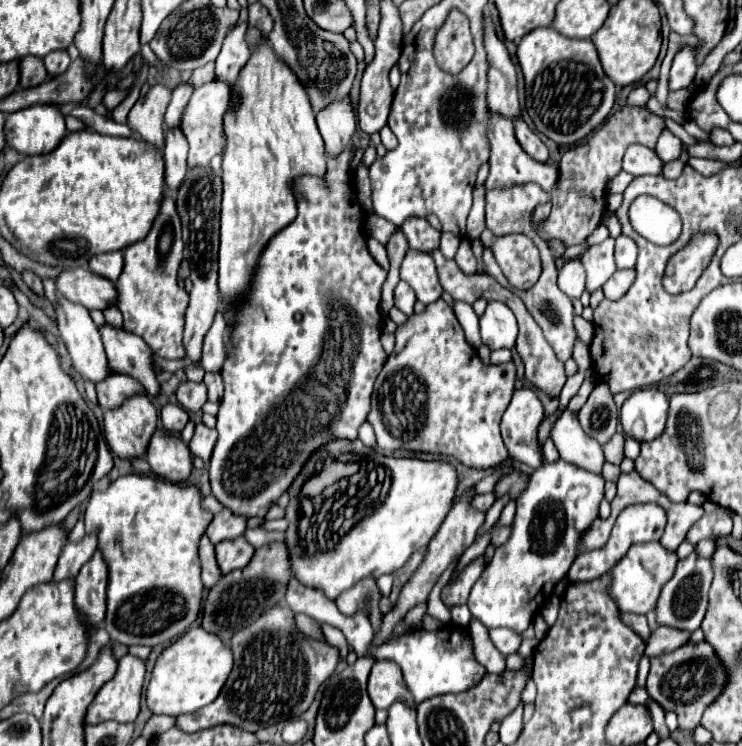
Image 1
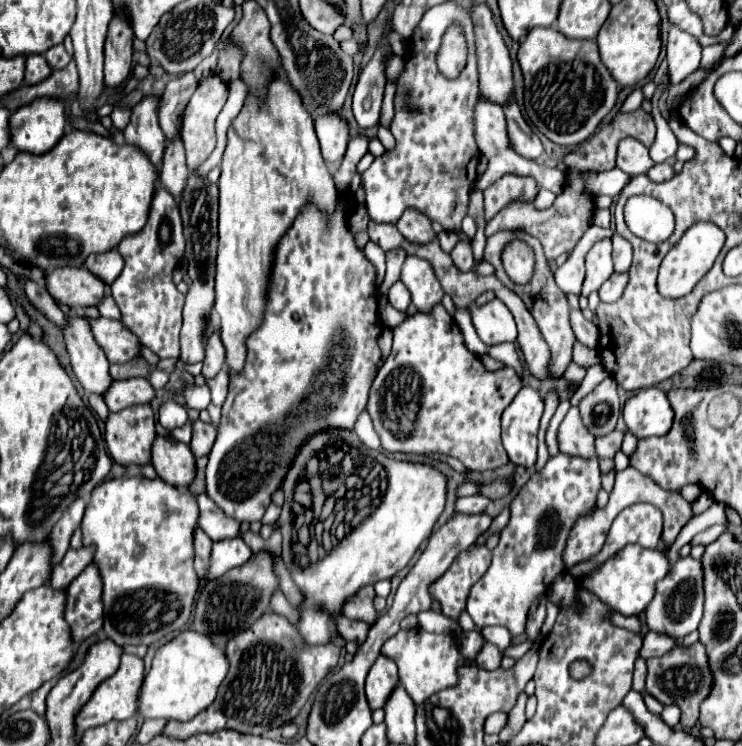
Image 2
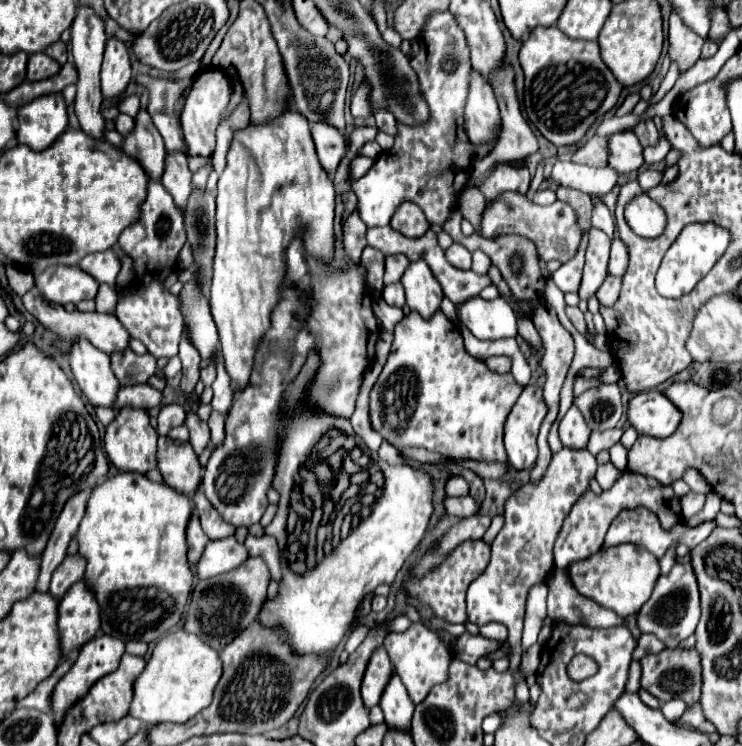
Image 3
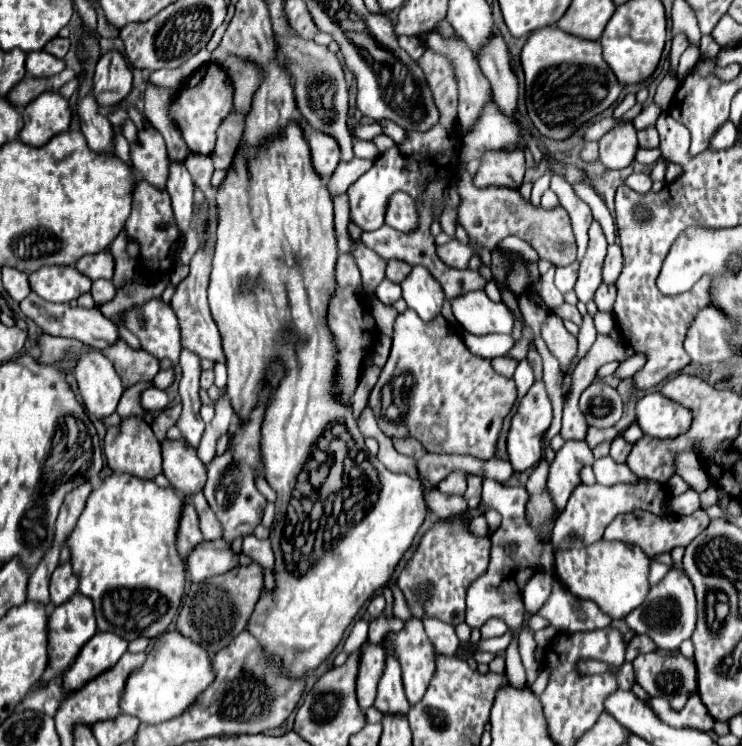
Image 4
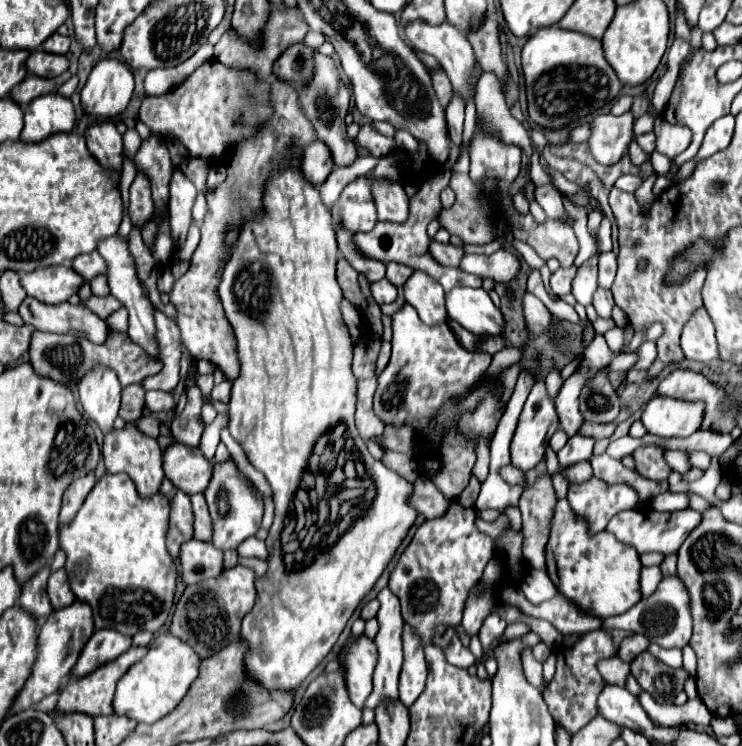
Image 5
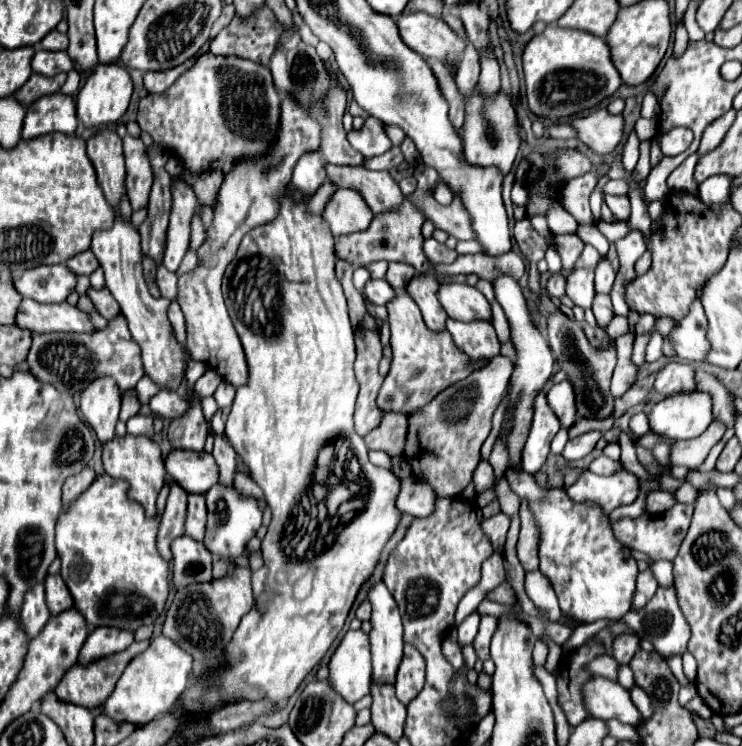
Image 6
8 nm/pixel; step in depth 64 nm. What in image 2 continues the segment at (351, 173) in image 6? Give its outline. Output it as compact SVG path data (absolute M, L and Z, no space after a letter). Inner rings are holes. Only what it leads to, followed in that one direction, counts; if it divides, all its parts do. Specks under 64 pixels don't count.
M406 210L396 222L396 226L400 234L412 244L428 244L436 238L436 232L430 226L430 218L414 210Z

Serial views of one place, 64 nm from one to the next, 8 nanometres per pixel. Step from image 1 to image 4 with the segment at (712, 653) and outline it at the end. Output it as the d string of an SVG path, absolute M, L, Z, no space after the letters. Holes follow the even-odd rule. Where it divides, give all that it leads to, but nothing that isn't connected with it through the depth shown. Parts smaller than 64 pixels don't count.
M640 654L634 660L636 682L650 694L670 700L674 694L696 690L696 662L678 654Z

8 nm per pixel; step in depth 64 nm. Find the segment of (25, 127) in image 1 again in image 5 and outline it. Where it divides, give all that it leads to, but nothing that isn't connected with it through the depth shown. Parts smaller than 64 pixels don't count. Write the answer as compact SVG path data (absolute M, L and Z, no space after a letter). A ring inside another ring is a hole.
M52 92L48 96L38 96L28 104L24 112L24 130L20 134L22 142L40 142L58 132L72 132L74 128L74 106L70 98Z

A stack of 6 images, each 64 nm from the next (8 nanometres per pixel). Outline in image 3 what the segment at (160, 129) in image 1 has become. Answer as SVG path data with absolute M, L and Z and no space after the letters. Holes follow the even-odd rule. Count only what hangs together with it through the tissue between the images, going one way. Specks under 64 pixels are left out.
M146 108L138 110L138 114L134 118L134 130L128 136L124 136L122 150L126 154L134 156L144 166L144 170L148 172L148 176L152 180L162 176L166 148L164 148L164 140L160 136L160 132L154 126Z

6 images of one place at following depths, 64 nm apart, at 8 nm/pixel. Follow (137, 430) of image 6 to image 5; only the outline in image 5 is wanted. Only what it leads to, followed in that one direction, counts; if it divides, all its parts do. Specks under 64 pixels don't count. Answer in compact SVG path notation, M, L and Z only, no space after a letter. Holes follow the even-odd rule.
M144 416L142 420L138 420L138 426L144 434L148 434L152 438L158 438L158 434L160 434L160 420L156 416Z

